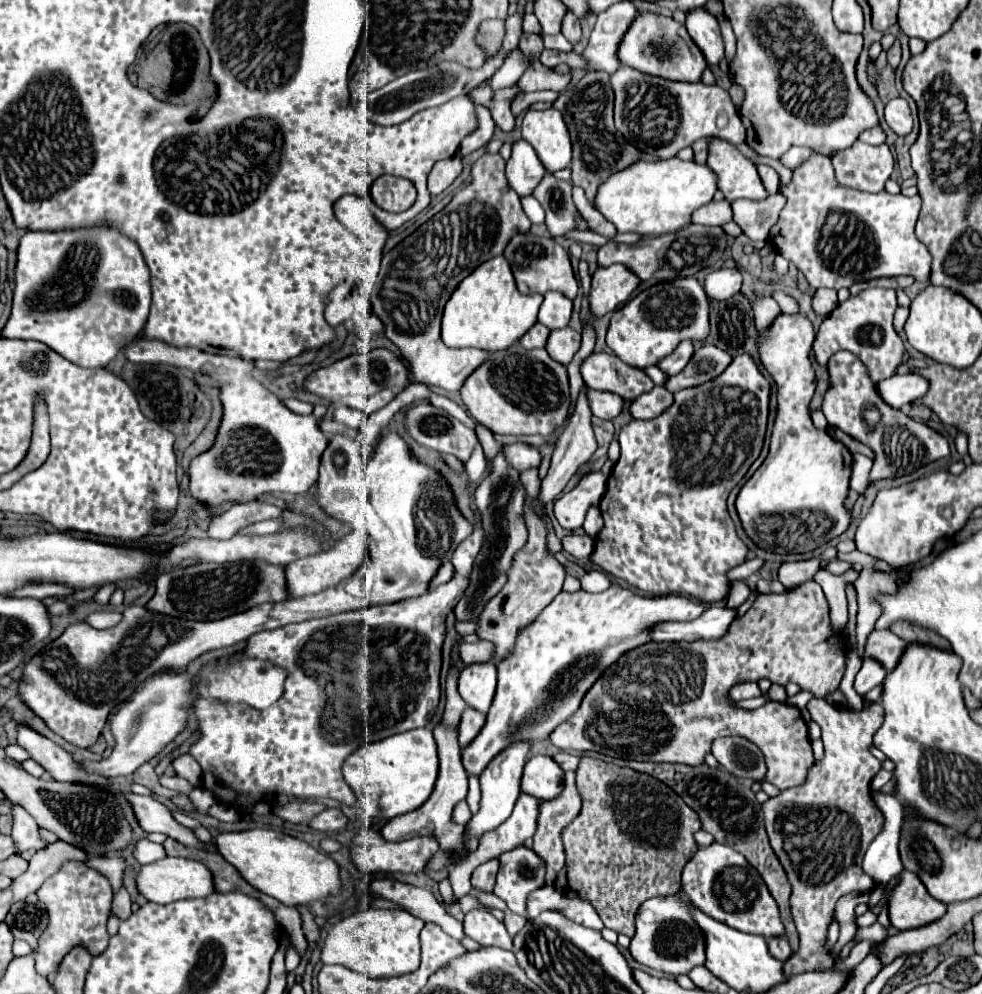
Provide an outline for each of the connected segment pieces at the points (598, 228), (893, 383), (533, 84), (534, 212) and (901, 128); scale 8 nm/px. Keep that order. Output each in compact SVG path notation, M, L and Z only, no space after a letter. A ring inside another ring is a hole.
M574 186L574 188L572 188L572 198L574 198L574 204L576 204L576 208L580 210L580 214L586 218L590 230L594 230L594 232L598 232L598 234L602 234L602 236L606 236L606 238L614 238L614 236L618 234L618 230L614 228L614 224L610 224L610 222L586 200L584 190L582 190L580 186Z
M894 374L886 380L880 380L876 384L876 390L878 390L880 398L886 404L890 404L890 408L900 410L904 404L926 394L928 384L924 378L914 376L914 374Z
M532 62L516 86L522 92L536 92L536 90L560 92L568 84L570 84L570 74L556 74L554 70L546 68L542 62Z
M522 196L522 208L526 212L526 216L532 220L532 224L542 224L544 222L544 210L540 206L540 202L534 196Z
M892 98L886 104L886 112L884 118L888 122L888 126L898 134L898 136L906 136L912 130L912 116L910 116L910 108L908 102L904 98Z

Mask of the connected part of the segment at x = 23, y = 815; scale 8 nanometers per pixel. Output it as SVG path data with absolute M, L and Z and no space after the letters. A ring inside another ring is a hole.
M12 804L12 816L14 816L14 828L12 828L12 840L16 844L16 852L24 852L26 850L38 850L44 848L46 842L40 840L38 836L38 824L34 822L34 818L30 818L30 814L26 810L22 810L20 806Z

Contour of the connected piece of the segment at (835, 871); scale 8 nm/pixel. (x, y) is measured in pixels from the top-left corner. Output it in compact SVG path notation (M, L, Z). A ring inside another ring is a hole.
M812 698L806 708L822 728L824 758L808 768L804 784L780 790L778 796L762 804L770 844L792 884L790 906L800 932L800 950L784 962L786 976L834 966L834 958L826 948L834 906L838 898L850 892L866 894L876 888L874 878L862 870L862 856L870 842L884 830L884 814L876 808L870 788L874 774L880 770L880 760L868 752L874 732L882 726L884 708L872 704L870 708L852 712L846 706L834 706L820 698Z

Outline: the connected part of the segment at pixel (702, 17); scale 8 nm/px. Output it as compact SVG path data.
M698 6L686 14L686 30L698 48L702 48L708 66L718 64L724 58L724 42L718 20L704 6Z

